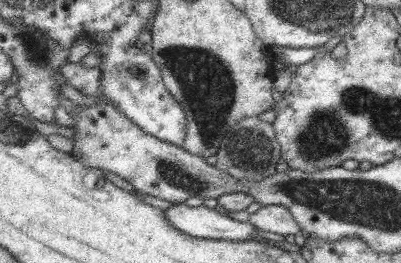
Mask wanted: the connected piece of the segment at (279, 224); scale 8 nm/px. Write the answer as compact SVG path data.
M260 206L259 209L248 215L247 221L258 230L283 237L294 235L299 231L297 221L294 220L289 209L283 206Z

